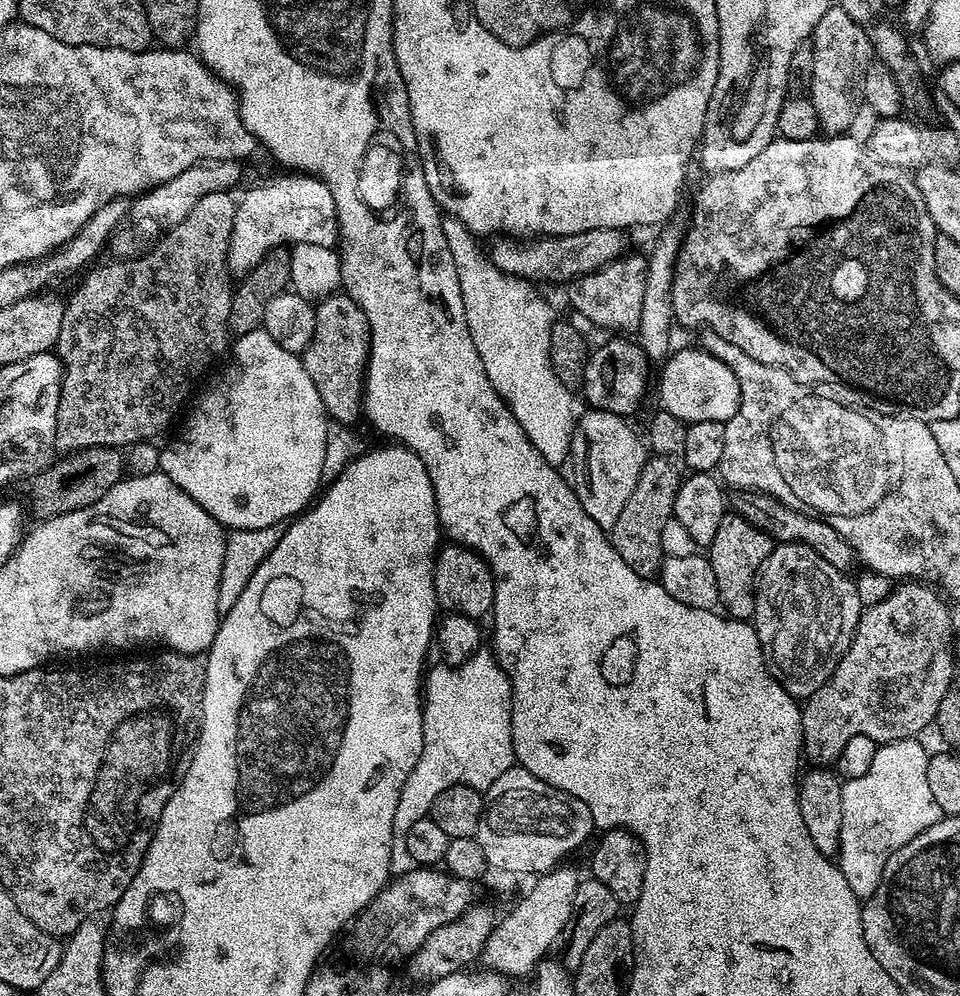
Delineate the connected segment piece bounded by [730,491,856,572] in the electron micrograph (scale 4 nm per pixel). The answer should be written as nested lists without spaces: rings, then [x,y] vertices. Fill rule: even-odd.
[[[737,491],[733,496],[736,497],[731,497],[730,504],[738,515],[754,522],[754,526],[758,526],[766,535],[772,537],[773,541],[781,544],[806,544],[810,546],[810,550],[822,554],[822,558],[826,558],[830,566],[843,572],[850,571],[852,564],[855,565],[856,555],[853,548],[842,538],[842,534],[838,534],[838,530],[834,530],[834,526],[808,516],[805,512],[794,510],[774,498],[762,495],[761,492]]]

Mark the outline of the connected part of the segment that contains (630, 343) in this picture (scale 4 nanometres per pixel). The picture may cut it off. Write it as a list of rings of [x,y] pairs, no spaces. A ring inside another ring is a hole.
[[[608,338],[601,348],[593,347],[584,371],[582,393],[588,399],[589,409],[597,408],[625,418],[640,408],[644,395],[648,392],[648,367],[650,361],[641,350],[639,343],[632,338]]]

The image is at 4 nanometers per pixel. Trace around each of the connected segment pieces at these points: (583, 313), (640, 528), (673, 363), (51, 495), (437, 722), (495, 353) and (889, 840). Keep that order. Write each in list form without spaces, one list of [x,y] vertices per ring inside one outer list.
[[[619,256],[614,262],[602,266],[585,276],[577,276],[567,285],[568,300],[572,308],[584,320],[597,324],[600,328],[609,328],[612,334],[628,334],[639,329],[642,318],[642,300],[646,294],[646,270],[648,257]]]
[[[661,456],[645,459],[642,474],[638,474],[638,486],[634,486],[634,494],[630,494],[622,514],[618,514],[618,522],[611,526],[610,539],[614,550],[618,550],[622,562],[626,562],[634,574],[652,578],[660,571],[660,564],[665,557],[662,528],[673,517],[674,498],[680,489],[681,479],[681,469],[673,461]]]
[[[699,346],[679,348],[663,361],[659,407],[687,425],[694,422],[726,422],[734,418],[740,405],[740,387],[738,378],[734,378],[734,370],[730,370],[726,362],[718,362],[718,358]]]
[[[87,448],[81,452],[69,452],[61,455],[59,457],[61,460],[54,461],[53,459],[47,467],[33,475],[26,484],[28,485],[28,500],[32,503],[35,519],[37,521],[49,520],[58,514],[70,514],[74,510],[94,506],[94,502],[98,502],[98,498],[102,498],[102,494],[106,494],[106,490],[110,490],[119,480],[125,479],[124,455],[123,451],[115,448]]]
[[[481,646],[475,653],[455,666],[427,669],[422,680],[422,754],[414,770],[402,786],[398,806],[394,809],[394,830],[390,846],[390,866],[392,876],[400,877],[417,869],[418,865],[409,853],[406,838],[414,822],[427,817],[434,806],[434,798],[455,784],[465,784],[471,788],[487,790],[506,770],[516,764],[516,751],[512,737],[512,680],[506,670],[496,660],[491,647]]]
[[[449,235],[448,249],[458,270],[464,313],[472,331],[475,349],[482,358],[491,385],[512,411],[512,417],[518,422],[518,426],[522,426],[526,438],[530,438],[534,450],[538,450],[538,454],[542,454],[546,462],[560,466],[563,460],[565,463],[569,459],[572,450],[572,433],[578,419],[578,407],[572,401],[573,389],[562,386],[562,382],[558,382],[558,374],[554,374],[550,366],[550,330],[554,319],[552,308],[532,289],[535,288],[533,281],[498,270],[498,266],[494,266],[487,255],[482,256],[472,245],[473,237],[463,235]]]
[[[919,739],[894,740],[884,742],[877,747],[874,754],[874,763],[870,770],[862,774],[862,778],[844,780],[842,792],[842,828],[840,838],[840,850],[838,853],[838,866],[850,882],[850,890],[860,897],[861,901],[869,900],[878,890],[880,883],[884,881],[886,862],[906,842],[914,842],[922,830],[934,826],[934,822],[942,819],[942,813],[938,802],[934,802],[934,793],[926,778],[926,766],[930,759],[930,753],[920,745]]]

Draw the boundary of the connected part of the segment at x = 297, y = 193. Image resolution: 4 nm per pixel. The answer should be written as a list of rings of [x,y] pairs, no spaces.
[[[284,175],[288,176],[254,185],[244,197],[236,200],[234,224],[228,239],[228,271],[233,277],[245,276],[271,248],[298,243],[337,247],[340,227],[336,224],[334,194],[330,194],[318,176]]]

